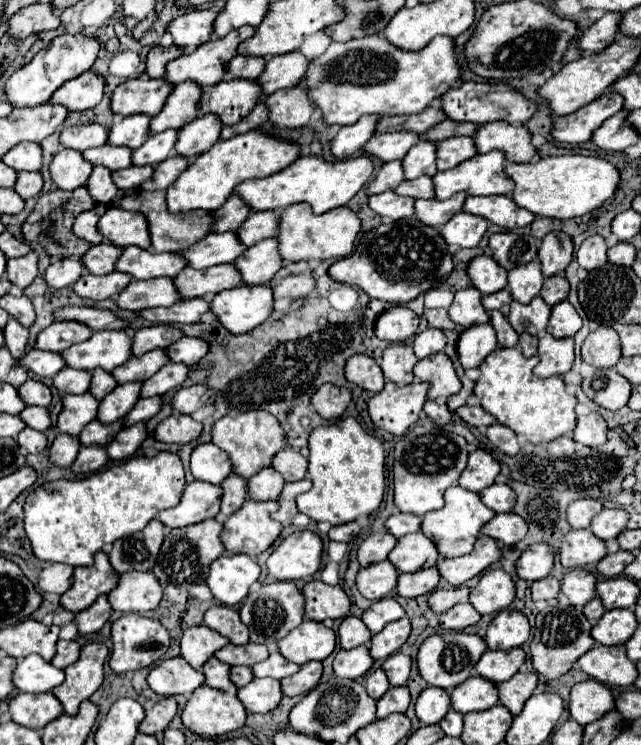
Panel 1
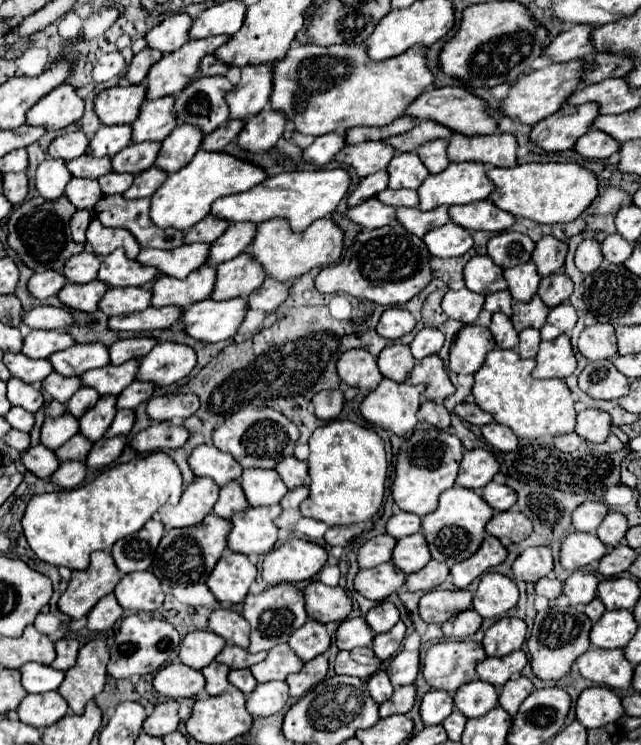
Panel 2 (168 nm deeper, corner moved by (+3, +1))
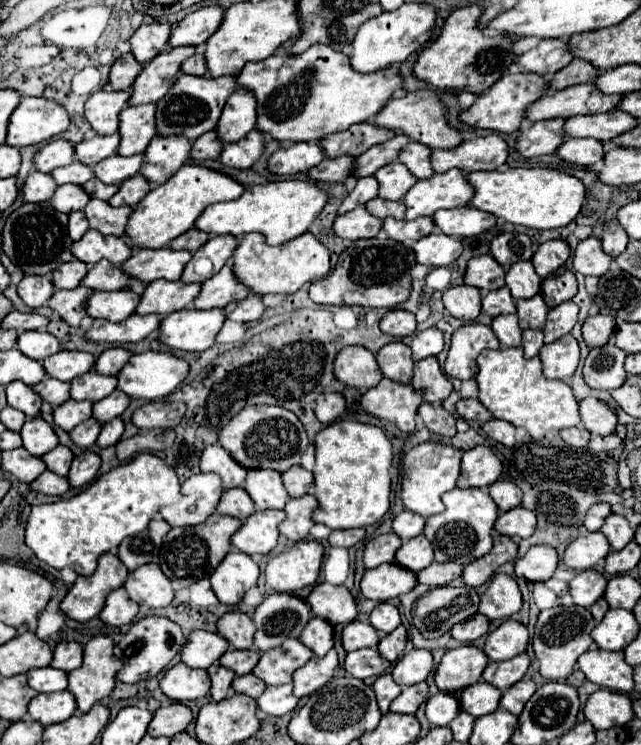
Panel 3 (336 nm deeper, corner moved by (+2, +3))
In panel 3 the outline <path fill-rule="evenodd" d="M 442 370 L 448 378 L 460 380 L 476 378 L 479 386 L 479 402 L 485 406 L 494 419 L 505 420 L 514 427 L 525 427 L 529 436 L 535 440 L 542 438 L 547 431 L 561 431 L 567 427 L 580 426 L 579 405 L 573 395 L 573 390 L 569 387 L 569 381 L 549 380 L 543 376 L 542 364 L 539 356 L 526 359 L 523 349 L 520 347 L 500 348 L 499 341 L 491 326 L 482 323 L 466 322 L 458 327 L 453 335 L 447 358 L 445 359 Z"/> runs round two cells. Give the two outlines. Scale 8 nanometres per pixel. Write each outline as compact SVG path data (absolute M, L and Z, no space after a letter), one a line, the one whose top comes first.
M466 322L453 335L442 370L448 378L460 380L476 378L477 358L485 350L500 349L491 326Z
M520 347L500 348L496 350L485 350L477 358L478 369L476 380L479 386L479 402L485 406L494 419L505 420L514 427L525 427L529 436L535 440L542 438L547 431L561 431L567 427L580 426L579 405L573 395L573 390L569 387L569 381L549 380L543 376L542 364L539 356L526 359L523 349Z

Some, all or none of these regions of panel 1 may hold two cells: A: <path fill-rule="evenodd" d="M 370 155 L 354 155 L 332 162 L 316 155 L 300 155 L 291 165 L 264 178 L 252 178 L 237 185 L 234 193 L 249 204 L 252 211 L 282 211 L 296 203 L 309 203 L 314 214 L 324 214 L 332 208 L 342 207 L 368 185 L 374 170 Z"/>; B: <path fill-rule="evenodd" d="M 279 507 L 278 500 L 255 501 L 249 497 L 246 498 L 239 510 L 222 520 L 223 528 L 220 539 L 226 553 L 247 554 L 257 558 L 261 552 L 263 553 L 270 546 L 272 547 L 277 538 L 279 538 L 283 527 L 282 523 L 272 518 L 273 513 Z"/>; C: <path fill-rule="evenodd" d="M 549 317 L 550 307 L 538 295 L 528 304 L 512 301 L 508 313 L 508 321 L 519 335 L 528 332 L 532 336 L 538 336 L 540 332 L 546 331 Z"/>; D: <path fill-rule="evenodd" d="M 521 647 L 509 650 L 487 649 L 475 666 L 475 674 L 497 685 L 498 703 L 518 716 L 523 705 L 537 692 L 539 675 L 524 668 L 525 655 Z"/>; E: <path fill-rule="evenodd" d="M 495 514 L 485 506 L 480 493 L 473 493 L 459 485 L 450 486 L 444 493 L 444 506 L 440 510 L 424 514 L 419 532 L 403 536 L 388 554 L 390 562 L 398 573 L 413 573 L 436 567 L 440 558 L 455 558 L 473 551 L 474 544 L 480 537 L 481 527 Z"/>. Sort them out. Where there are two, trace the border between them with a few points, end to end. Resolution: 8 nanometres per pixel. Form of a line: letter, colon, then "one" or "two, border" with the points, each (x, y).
A: one
B: one
C: one
D: two, border (523, 669), (509, 678), (496, 684)
E: two, border (419, 531), (434, 543), (440, 557)

